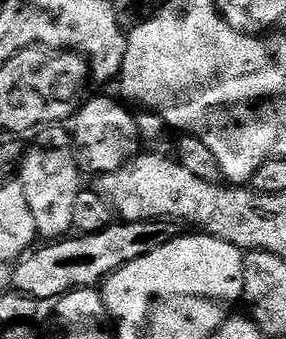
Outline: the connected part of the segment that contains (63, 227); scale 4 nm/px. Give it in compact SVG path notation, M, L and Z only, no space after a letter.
M67 137L64 138L57 142L29 145L18 171L18 180L26 192L26 201L30 203L30 212L34 216L34 228L44 240L59 240L73 233L74 203L82 189L80 159L73 143Z

